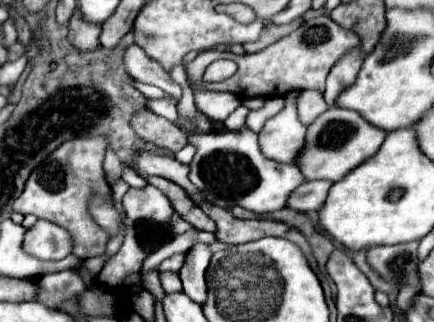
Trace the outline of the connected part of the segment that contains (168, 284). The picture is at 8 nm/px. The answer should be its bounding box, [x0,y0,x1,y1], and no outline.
[160,272,182,294]

